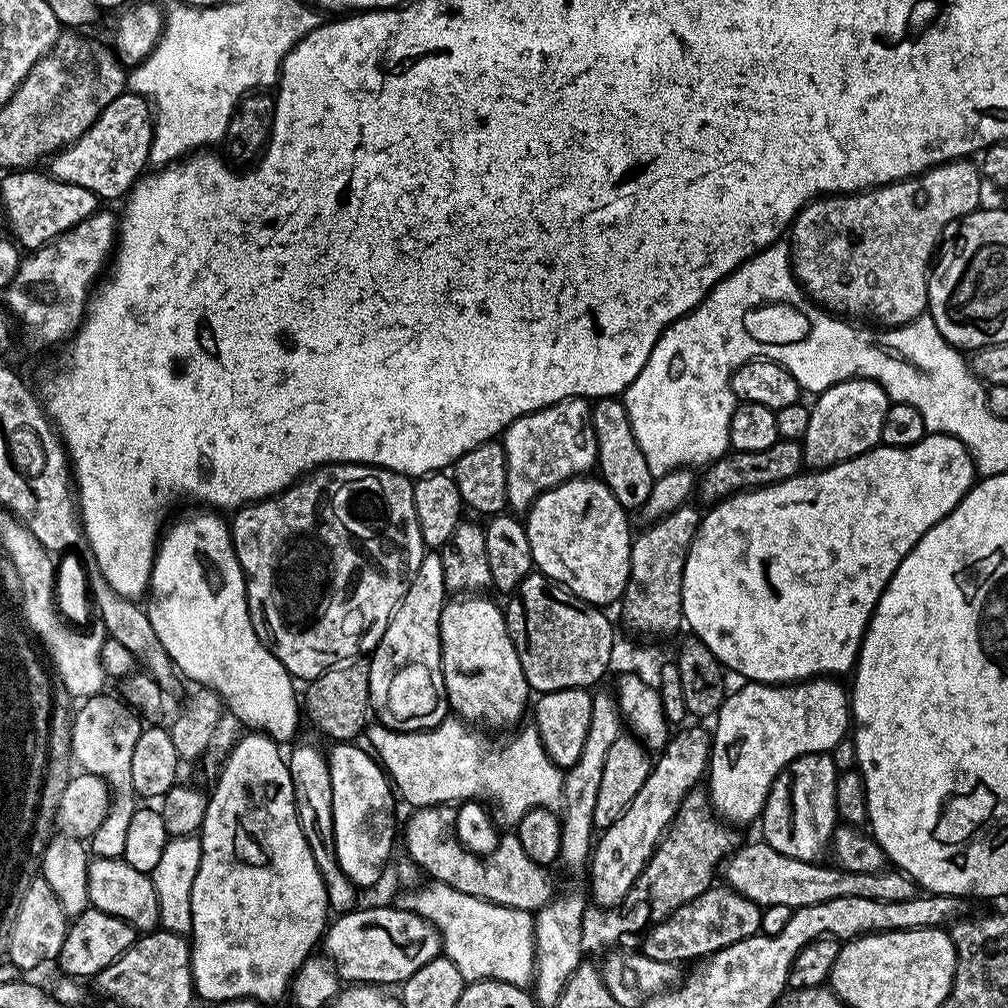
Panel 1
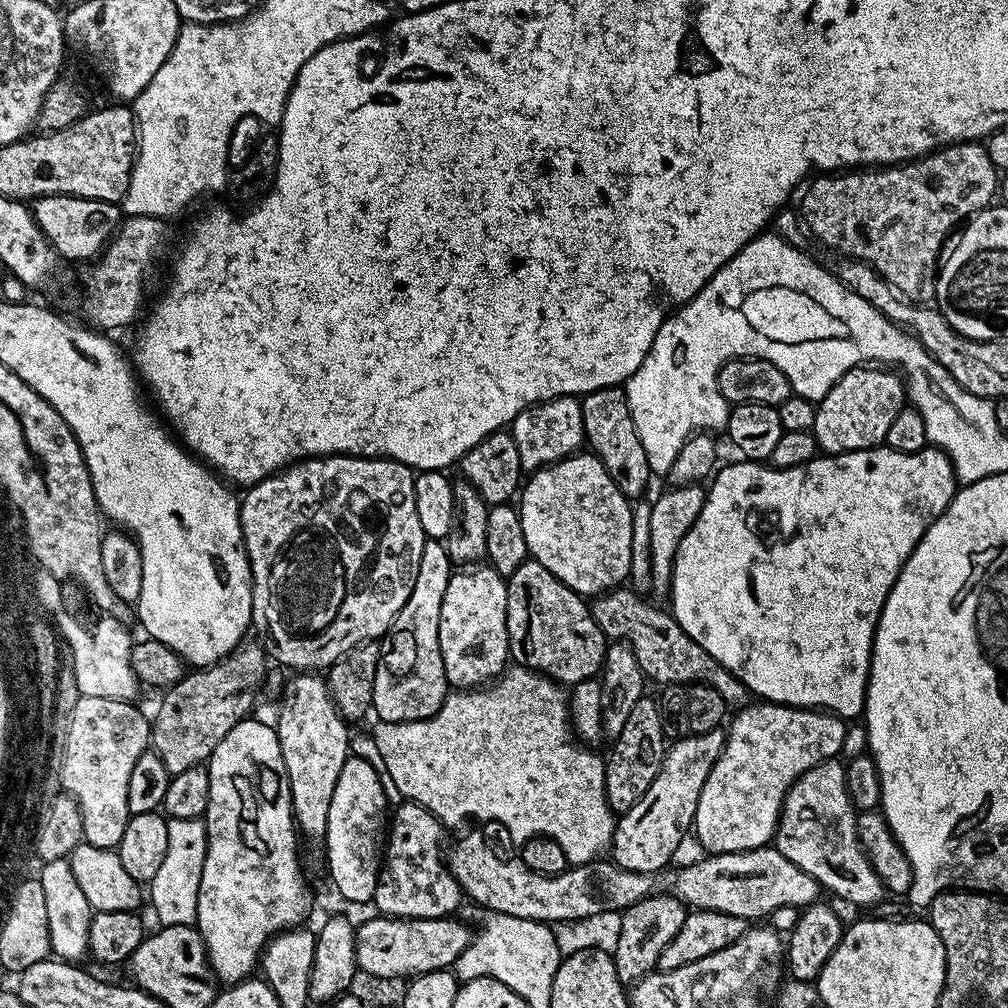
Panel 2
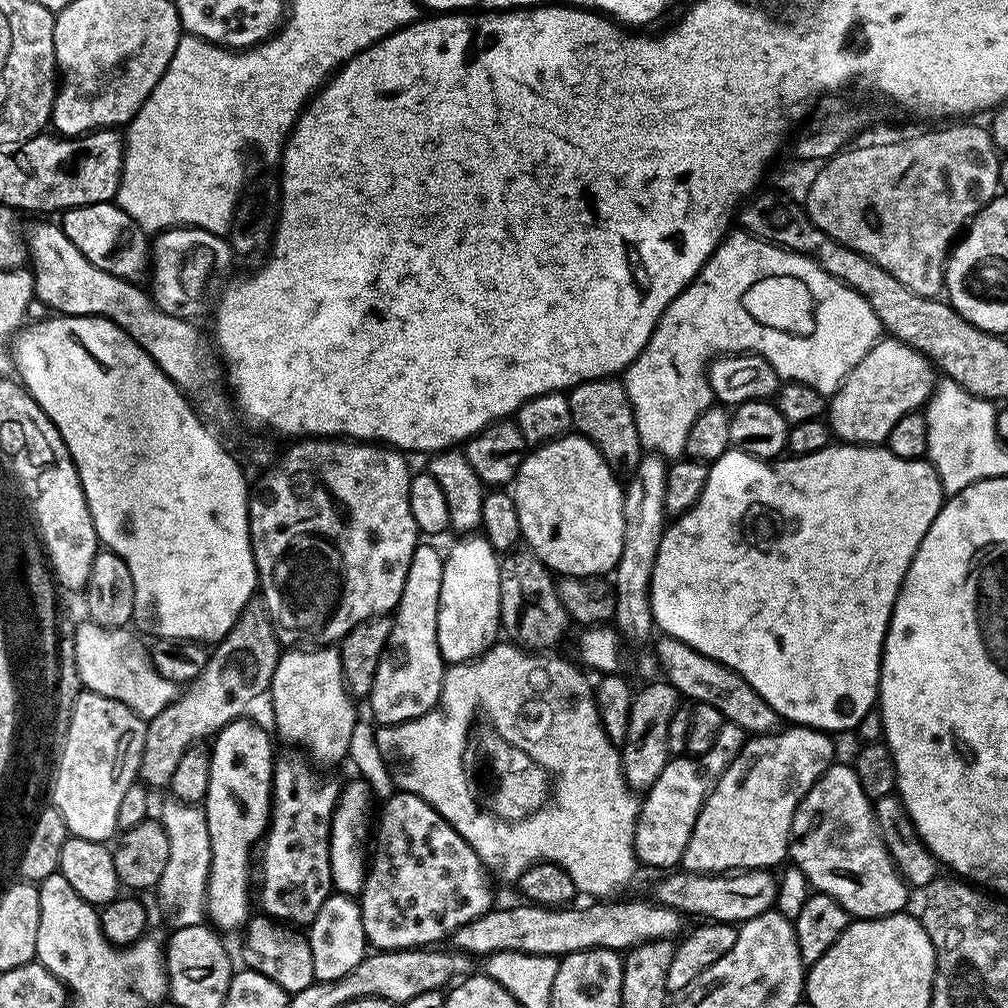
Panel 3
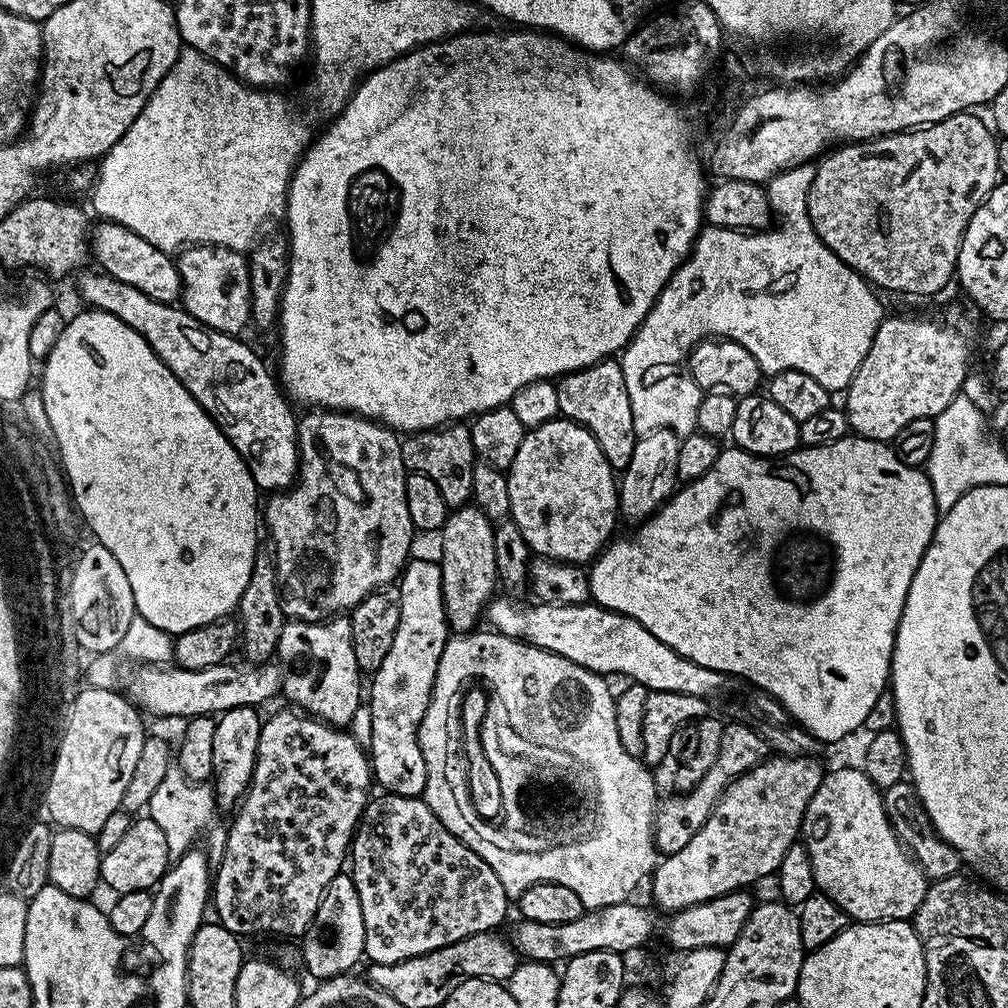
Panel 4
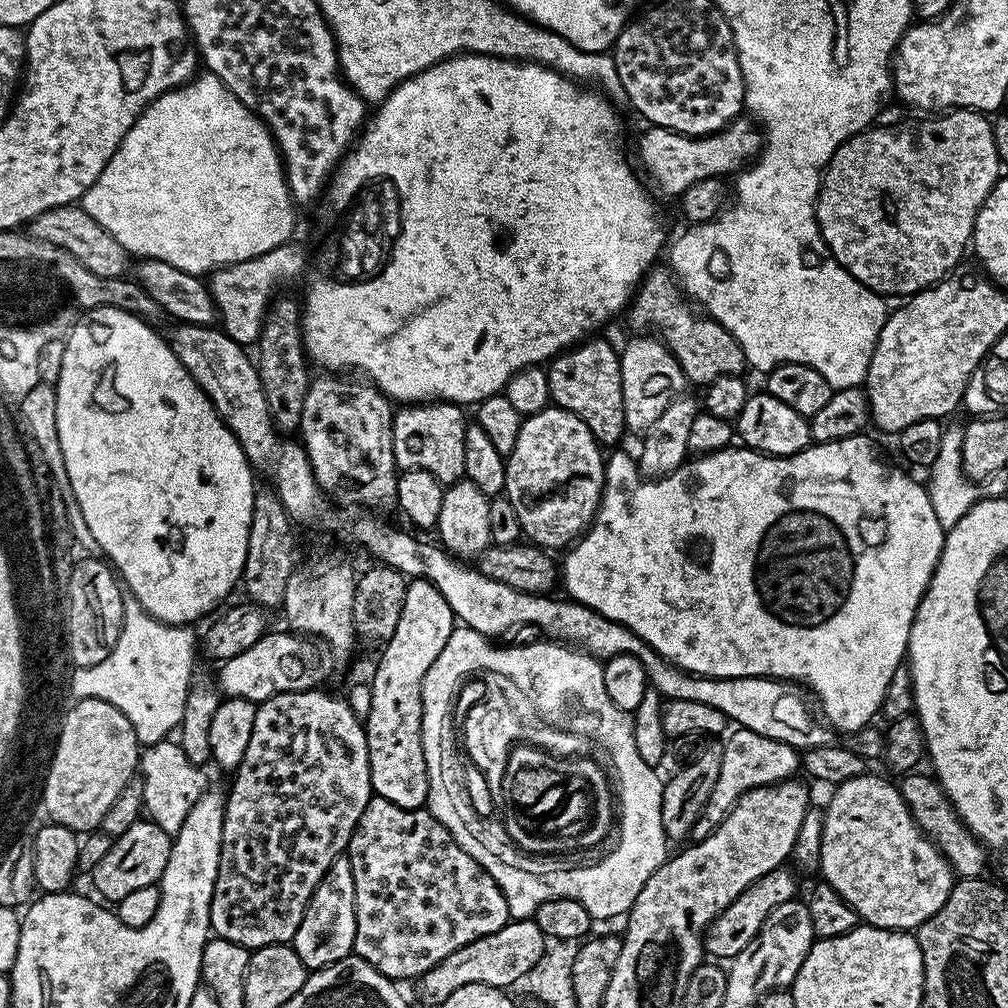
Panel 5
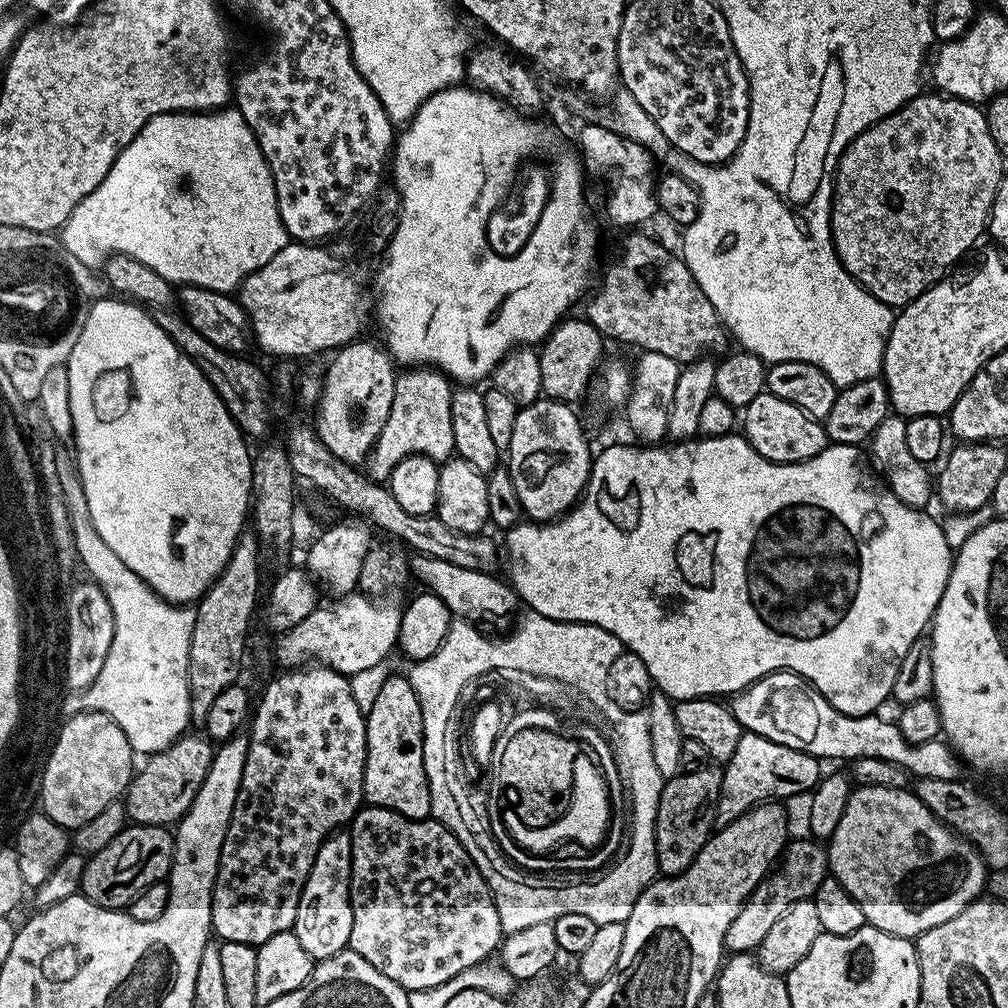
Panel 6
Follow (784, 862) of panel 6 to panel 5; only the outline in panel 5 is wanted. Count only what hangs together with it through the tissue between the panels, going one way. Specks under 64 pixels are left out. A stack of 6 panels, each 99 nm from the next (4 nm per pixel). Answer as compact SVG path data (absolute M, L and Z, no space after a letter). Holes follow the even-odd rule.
M781 866L750 882L750 886L746 886L746 890L742 890L742 894L738 894L738 898L726 906L726 910L722 910L708 923L708 929L702 933L705 953L716 962L731 962L738 954L742 954L742 950L746 950L746 946L750 946L751 940L762 930L762 922L766 922L766 918L770 918L770 914L778 910L782 902L797 899L795 875L797 873L791 867Z

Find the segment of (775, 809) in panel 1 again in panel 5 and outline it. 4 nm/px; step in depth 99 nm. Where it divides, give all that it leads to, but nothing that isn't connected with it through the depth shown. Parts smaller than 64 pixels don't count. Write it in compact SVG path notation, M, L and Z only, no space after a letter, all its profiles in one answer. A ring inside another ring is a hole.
M865 774L835 785L831 792L828 805L822 808L824 821L819 875L823 883L834 886L834 890L838 890L844 901L859 914L861 921L873 928L915 930L922 922L938 914L952 889L954 873L944 861L944 855L913 822L899 787L880 776Z

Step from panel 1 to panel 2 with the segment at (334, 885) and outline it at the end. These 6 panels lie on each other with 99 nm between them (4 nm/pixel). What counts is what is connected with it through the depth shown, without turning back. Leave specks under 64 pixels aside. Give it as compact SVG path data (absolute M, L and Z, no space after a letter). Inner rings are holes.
M292 674L284 684L284 693L280 696L280 713L274 719L276 737L282 750L282 762L286 762L290 794L292 795L292 814L301 837L316 844L328 834L328 815L330 814L330 798L334 798L334 786L338 786L338 774L342 774L342 766L348 761L348 728L332 695L328 692L328 681L320 674Z

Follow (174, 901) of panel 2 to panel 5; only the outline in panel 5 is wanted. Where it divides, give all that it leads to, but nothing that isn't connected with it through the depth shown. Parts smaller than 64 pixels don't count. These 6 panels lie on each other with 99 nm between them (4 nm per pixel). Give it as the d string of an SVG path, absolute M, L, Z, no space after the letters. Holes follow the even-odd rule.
M175 739L160 740L157 744L149 744L143 749L138 765L139 775L144 781L144 812L147 819L157 824L171 837L182 830L182 822L186 822L186 814L194 810L194 802L209 791L208 776L201 765L190 762L186 758L186 750Z

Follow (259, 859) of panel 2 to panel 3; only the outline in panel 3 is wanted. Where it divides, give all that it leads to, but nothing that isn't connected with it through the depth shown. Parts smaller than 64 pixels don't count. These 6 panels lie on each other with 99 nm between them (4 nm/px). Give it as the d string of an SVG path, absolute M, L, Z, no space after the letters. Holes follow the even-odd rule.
M249 718L235 720L216 733L210 744L212 765L210 766L210 786L202 805L208 829L210 830L210 874L208 875L208 910L207 919L217 929L243 929L250 919L248 912L248 887L254 884L254 849L263 841L268 831L268 821L272 814L272 752L273 737L263 732Z

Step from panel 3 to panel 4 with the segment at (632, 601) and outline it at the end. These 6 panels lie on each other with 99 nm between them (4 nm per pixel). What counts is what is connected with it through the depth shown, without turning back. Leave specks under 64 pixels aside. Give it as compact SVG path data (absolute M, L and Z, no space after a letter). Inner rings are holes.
M655 428L639 437L630 458L630 466L622 469L618 480L618 512L621 517L643 522L663 508L678 488L678 446L681 437L669 428Z

